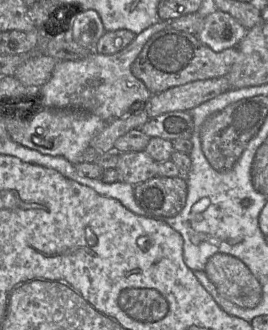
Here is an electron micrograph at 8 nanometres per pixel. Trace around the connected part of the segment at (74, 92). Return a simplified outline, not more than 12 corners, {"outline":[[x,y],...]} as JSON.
{"outline":[[160,20],[121,51],[57,61],[39,108],[105,121],[152,96],[131,66]]}

